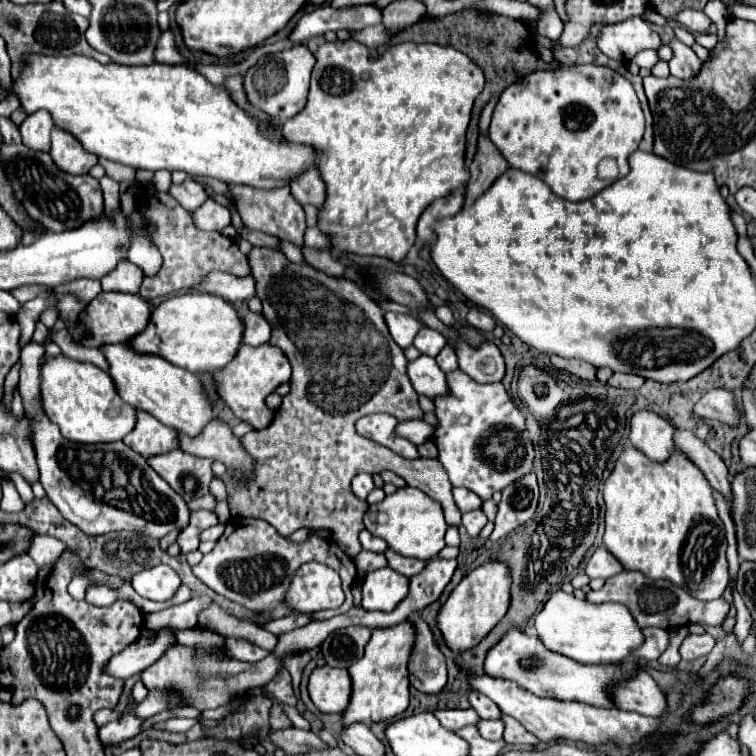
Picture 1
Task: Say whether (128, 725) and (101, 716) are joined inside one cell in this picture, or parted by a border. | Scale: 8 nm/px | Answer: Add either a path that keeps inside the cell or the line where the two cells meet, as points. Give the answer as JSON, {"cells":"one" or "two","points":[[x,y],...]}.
{"cells":"two","points":[[97,728],[103,727],[104,725],[111,723],[112,721],[121,719],[123,717],[123,712]]}

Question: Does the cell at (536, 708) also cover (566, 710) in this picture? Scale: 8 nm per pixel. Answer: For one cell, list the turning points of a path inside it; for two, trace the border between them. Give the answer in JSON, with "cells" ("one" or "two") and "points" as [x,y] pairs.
{"cells":"one","points":[[551,707]]}

